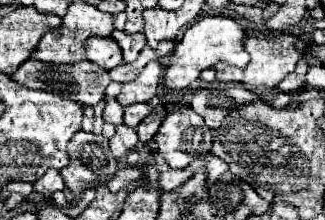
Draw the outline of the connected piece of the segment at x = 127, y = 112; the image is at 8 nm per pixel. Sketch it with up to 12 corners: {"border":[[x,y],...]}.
{"border":[[148,104],[124,108],[124,124],[136,128],[148,114]]}

